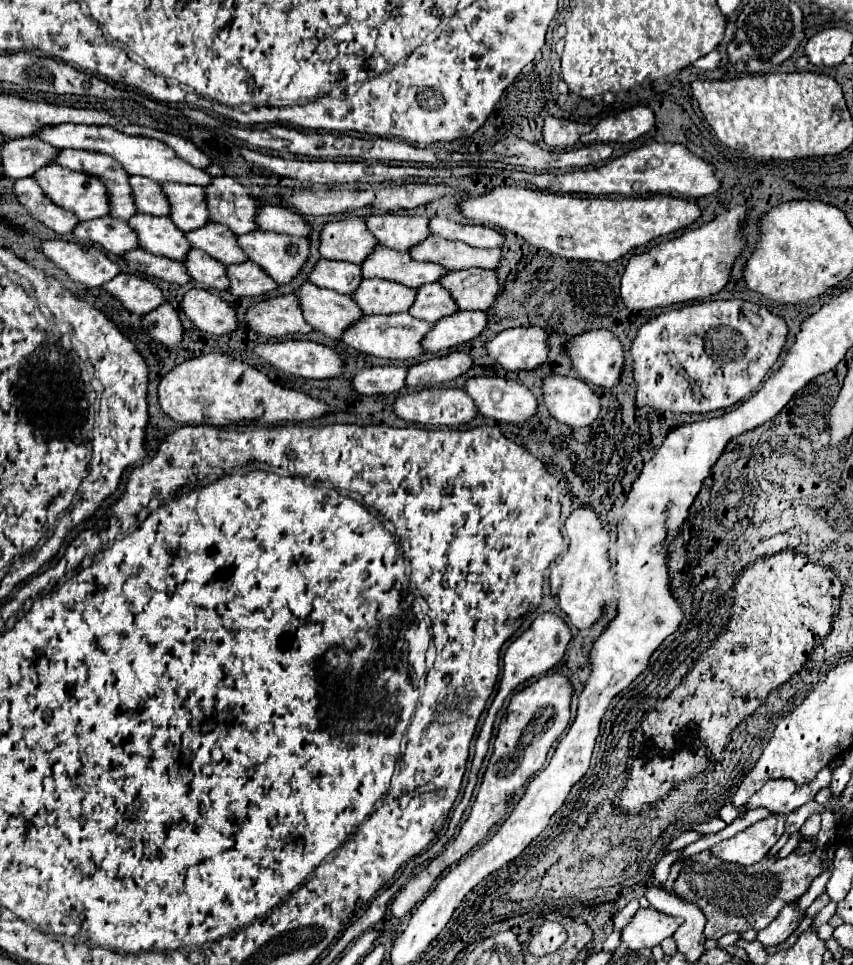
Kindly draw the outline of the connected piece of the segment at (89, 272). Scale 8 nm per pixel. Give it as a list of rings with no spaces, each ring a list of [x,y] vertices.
[[[46,240],[42,244],[44,254],[60,266],[74,282],[84,286],[102,286],[122,272],[122,268],[110,260],[102,250],[86,248],[68,240]]]

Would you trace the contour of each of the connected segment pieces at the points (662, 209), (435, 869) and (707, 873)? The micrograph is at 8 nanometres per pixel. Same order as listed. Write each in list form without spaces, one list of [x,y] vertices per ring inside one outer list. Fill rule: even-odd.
[[[498,186],[482,196],[468,198],[466,202],[460,204],[460,212],[466,218],[470,218],[474,224],[498,226],[502,230],[508,230],[508,232],[524,238],[528,244],[532,244],[536,248],[548,250],[550,254],[558,254],[558,256],[570,258],[570,260],[598,260],[598,262],[614,262],[634,248],[642,248],[660,236],[668,236],[680,228],[690,226],[702,214],[702,210],[696,202],[676,198],[676,196],[655,194],[646,197],[620,198],[620,200],[578,198],[578,196],[570,196],[570,194],[550,194],[550,192],[540,192],[540,190],[520,188],[520,186]]]
[[[554,672],[554,674],[538,678],[536,682],[528,684],[526,688],[518,690],[512,696],[510,706],[506,710],[506,720],[498,728],[498,736],[494,740],[494,754],[492,754],[490,764],[486,768],[484,780],[480,784],[480,790],[476,794],[476,800],[474,800],[474,806],[470,810],[468,820],[462,824],[458,836],[420,874],[416,874],[402,888],[402,892],[394,898],[394,902],[392,902],[392,914],[396,918],[402,918],[404,914],[408,914],[412,910],[412,906],[422,902],[426,898],[428,890],[432,888],[432,884],[438,880],[438,876],[448,866],[456,864],[462,856],[466,856],[476,844],[480,844],[488,836],[490,828],[496,822],[504,820],[504,816],[508,814],[510,800],[516,794],[516,790],[524,788],[528,778],[532,774],[536,774],[544,766],[548,750],[552,748],[552,744],[566,730],[566,726],[570,722],[572,692],[574,692],[574,688],[570,684],[570,678],[560,674],[560,672]]]
[[[704,850],[682,862],[674,890],[678,896],[696,904],[704,912],[708,920],[704,936],[718,940],[728,932],[742,934],[746,930],[764,930],[780,914],[780,908],[792,900],[798,900],[824,868],[828,868],[828,856],[824,850],[814,850],[808,854],[792,850],[786,858],[766,856],[752,866],[724,864],[724,860],[716,860],[710,850]]]

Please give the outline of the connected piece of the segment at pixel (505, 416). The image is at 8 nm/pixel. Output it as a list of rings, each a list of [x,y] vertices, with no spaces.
[[[480,376],[466,382],[466,392],[476,400],[482,416],[498,422],[520,424],[538,410],[536,396],[524,386],[500,376]]]

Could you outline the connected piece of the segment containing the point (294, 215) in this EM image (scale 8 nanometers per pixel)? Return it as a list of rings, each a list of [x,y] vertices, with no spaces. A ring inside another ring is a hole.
[[[272,204],[262,206],[256,214],[256,222],[260,230],[272,230],[278,234],[292,234],[304,238],[310,236],[310,226],[304,220],[304,216],[284,206],[272,206]]]

